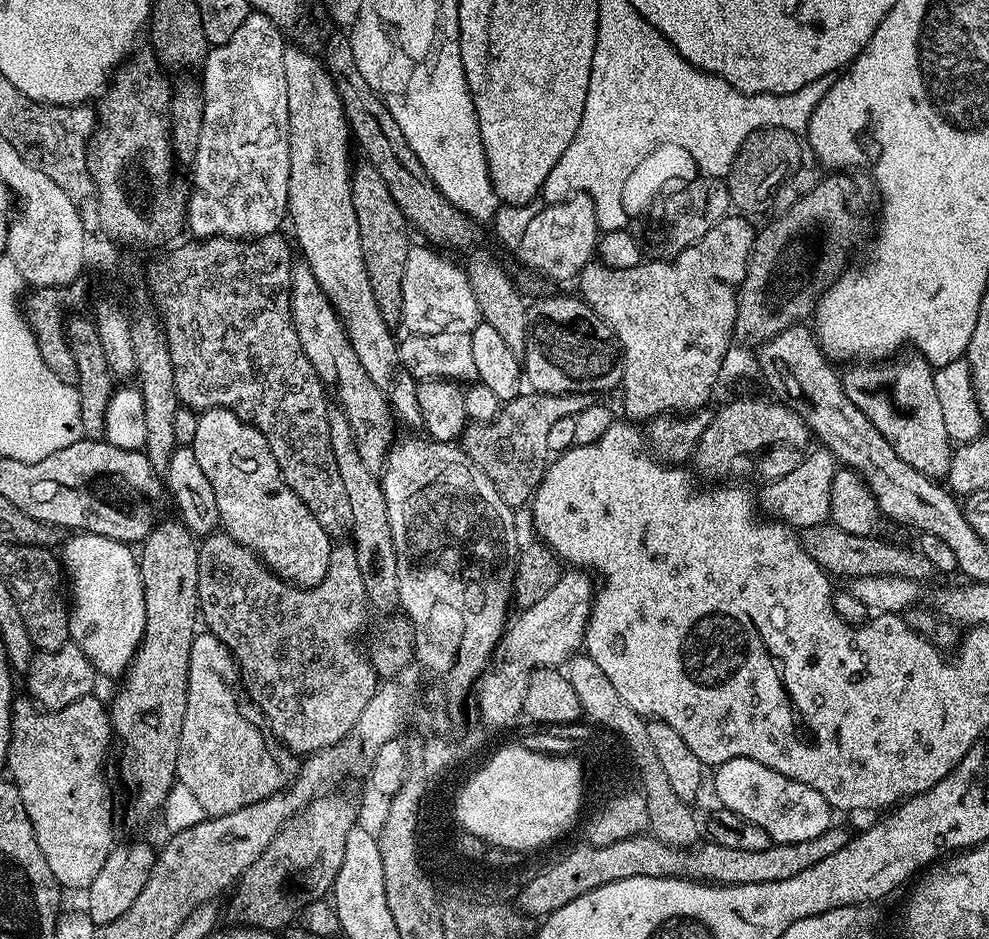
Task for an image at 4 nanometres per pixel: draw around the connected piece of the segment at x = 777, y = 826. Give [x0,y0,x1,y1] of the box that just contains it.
[714,758,833,843]

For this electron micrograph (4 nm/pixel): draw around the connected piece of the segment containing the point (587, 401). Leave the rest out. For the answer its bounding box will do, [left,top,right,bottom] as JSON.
[462,391,593,510]

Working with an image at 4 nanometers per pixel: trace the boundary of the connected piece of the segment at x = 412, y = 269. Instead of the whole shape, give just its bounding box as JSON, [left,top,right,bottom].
[399,247,482,334]

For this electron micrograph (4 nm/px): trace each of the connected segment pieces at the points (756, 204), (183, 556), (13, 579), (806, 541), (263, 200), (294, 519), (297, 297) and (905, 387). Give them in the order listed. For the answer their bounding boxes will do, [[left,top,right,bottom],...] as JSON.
[[726,128,802,214],[110,518,200,816],[2,544,70,652],[798,522,937,582],[186,10,290,238],[190,408,333,586],[288,262,394,469],[842,355,954,478]]

